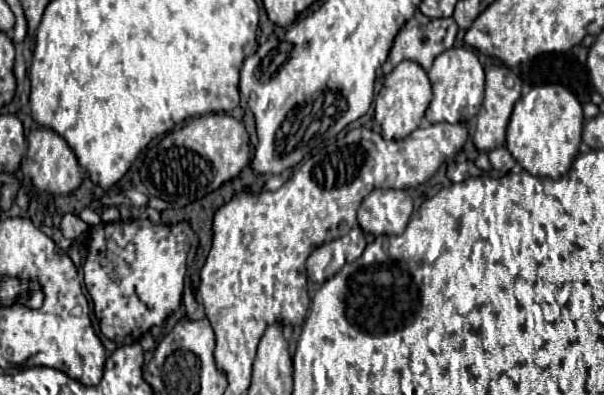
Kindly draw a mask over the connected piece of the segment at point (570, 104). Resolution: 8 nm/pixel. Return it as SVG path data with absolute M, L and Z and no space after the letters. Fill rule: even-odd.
M561 84L536 85L521 96L513 108L507 126L507 148L511 156L529 174L541 178L561 178L573 164L583 128L583 110L579 100Z

